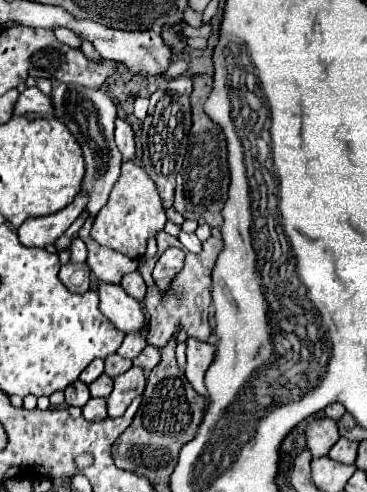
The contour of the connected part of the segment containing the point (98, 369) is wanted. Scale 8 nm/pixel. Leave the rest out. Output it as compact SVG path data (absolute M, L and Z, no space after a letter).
M94 359L82 373L80 373L80 381L84 381L84 383L92 383L92 381L96 381L100 375L102 375L102 371L104 371L104 361L102 359Z

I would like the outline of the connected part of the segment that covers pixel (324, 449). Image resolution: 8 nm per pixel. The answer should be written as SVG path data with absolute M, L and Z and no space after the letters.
M316 417L306 427L306 445L314 457L328 455L328 451L338 439L340 439L338 425L328 417Z

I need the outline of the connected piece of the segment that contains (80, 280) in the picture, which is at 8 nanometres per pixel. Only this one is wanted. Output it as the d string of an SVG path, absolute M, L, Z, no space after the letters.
M64 263L60 267L62 283L74 293L86 293L90 289L90 267L88 263Z

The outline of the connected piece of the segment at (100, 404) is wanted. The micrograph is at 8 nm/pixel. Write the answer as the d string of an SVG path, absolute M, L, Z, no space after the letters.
M90 399L84 407L84 419L88 421L98 421L98 419L104 419L106 417L106 399Z

